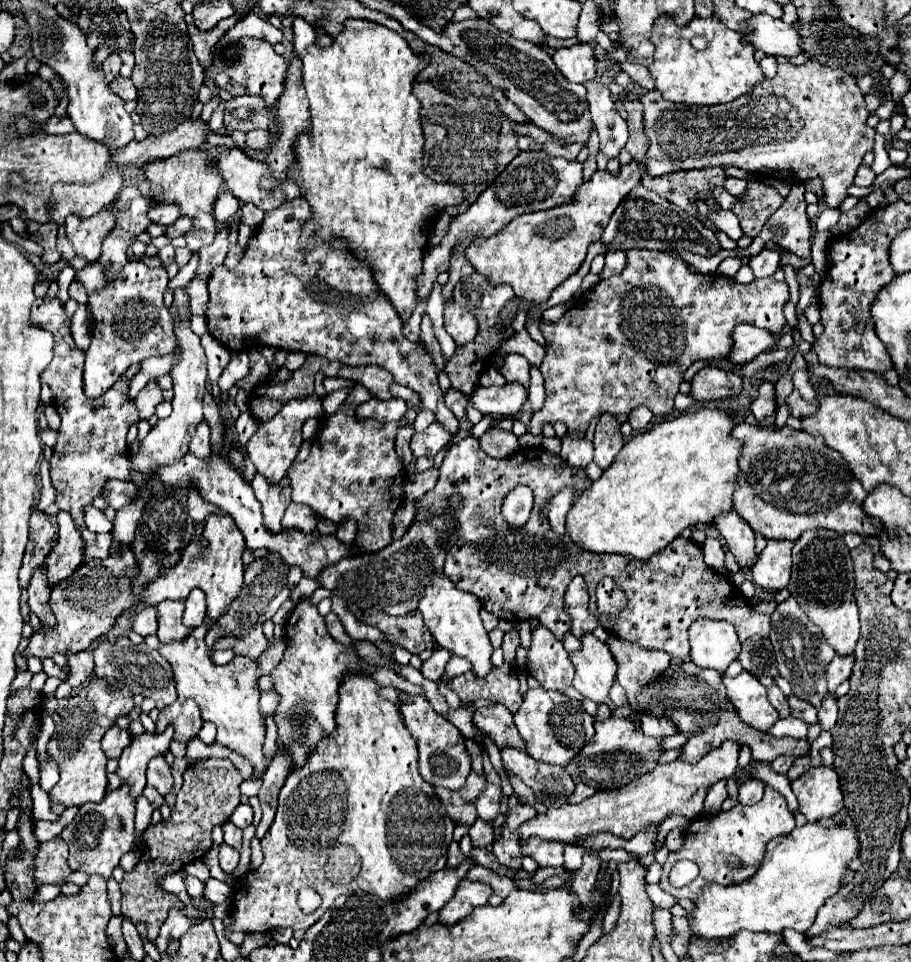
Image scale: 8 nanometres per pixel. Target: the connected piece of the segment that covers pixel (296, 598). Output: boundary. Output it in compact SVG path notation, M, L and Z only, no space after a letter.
M303 576L300 582L290 591L290 598L297 604L300 600L309 598L318 588L321 588L321 585L315 579Z

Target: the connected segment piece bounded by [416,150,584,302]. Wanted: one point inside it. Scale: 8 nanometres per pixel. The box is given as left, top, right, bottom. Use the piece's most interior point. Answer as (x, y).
(533, 181)

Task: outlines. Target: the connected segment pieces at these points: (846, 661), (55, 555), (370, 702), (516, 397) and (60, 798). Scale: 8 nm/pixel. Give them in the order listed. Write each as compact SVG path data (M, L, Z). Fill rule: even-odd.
M834 656L834 660L826 668L826 680L830 694L836 692L836 688L850 678L854 666L854 656Z
M60 512L58 526L60 526L60 542L42 562L50 590L64 578L68 578L82 560L82 538L78 536L74 522L70 520L70 514Z
M346 676L336 712L338 728L318 744L318 752L314 752L306 768L288 774L280 790L276 820L260 842L264 862L248 874L248 880L240 878L236 884L234 924L226 928L226 934L268 932L274 928L308 930L340 894L364 890L376 894L384 902L400 900L424 878L446 866L456 824L436 798L434 788L420 776L418 750L414 738L400 720L396 704L380 698L378 690L380 686L376 680L370 680L370 676ZM302 886L310 886L322 896L322 906L314 914L304 914L296 904Z
M506 384L502 388L478 386L468 404L468 420L472 424L482 420L482 414L518 414L526 402L526 390L520 384Z
M90 680L82 690L74 692L64 710L58 710L60 722L46 746L50 758L58 762L60 780L48 792L52 804L62 804L64 808L82 806L86 802L98 802L106 794L106 754L100 748L100 740L114 722L134 708L132 692L128 688L106 688L102 680Z

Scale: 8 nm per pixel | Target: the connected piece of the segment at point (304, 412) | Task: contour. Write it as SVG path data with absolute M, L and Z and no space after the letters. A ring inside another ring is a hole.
M310 394L306 398L298 398L298 400L290 400L280 412L278 416L274 416L268 422L262 422L256 430L256 434L250 438L248 442L248 456L252 460L252 464L256 466L258 474L262 474L268 484L278 484L288 468L294 464L296 454L304 442L302 438L302 426L306 420L316 418L322 412L322 398L318 394Z

